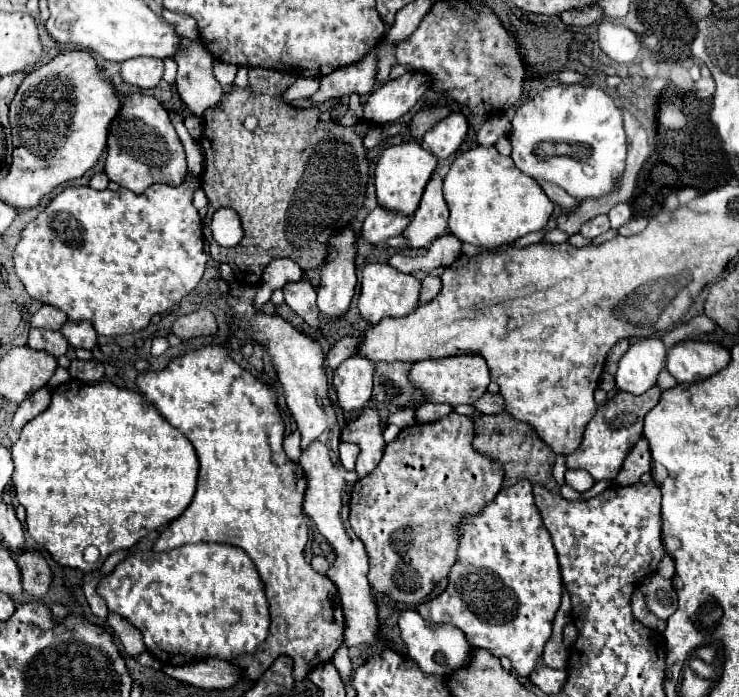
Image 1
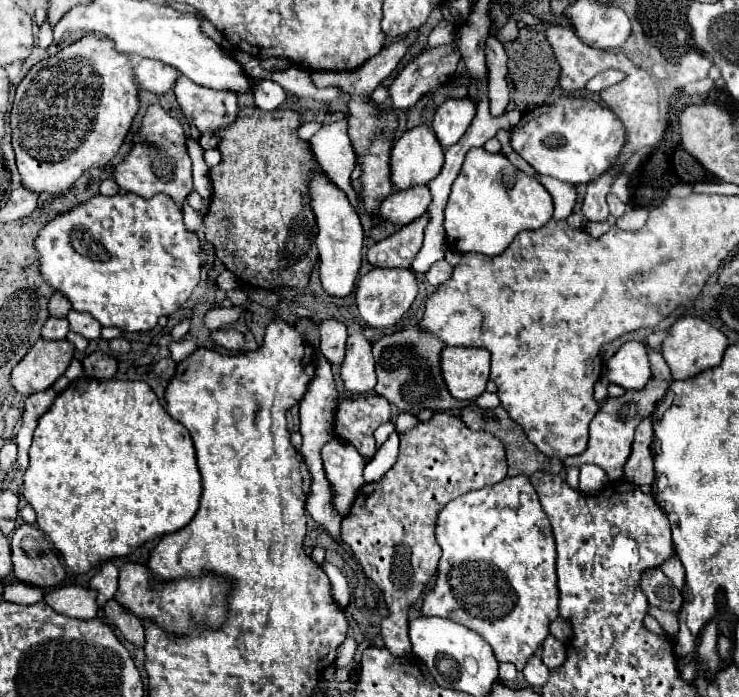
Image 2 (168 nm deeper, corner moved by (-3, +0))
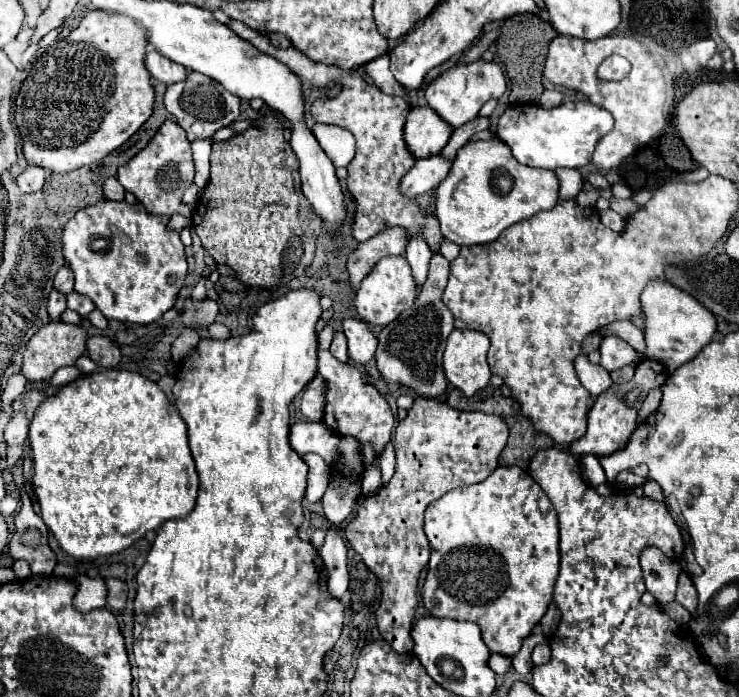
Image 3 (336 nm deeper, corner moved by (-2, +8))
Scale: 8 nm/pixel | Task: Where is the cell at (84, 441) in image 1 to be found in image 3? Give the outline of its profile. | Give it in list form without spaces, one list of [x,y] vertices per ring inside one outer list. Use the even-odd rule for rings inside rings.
[[[105,369],[91,375],[81,375],[79,379],[71,381],[69,385],[61,387],[55,395],[47,397],[35,411],[35,417],[29,427],[29,445],[32,451],[34,475],[31,479],[34,494],[41,505],[41,517],[45,525],[51,529],[59,545],[75,559],[95,559],[101,555],[113,555],[111,551],[121,553],[121,549],[133,545],[147,531],[161,527],[169,519],[181,519],[189,515],[195,507],[195,499],[199,493],[199,477],[195,471],[195,463],[187,445],[187,425],[181,419],[177,407],[169,403],[167,395],[159,389],[159,385],[137,371],[123,371],[123,369]]]

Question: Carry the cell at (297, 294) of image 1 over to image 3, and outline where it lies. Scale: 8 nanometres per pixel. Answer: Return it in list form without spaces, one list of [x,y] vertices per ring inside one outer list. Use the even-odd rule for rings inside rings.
[[[341,331],[335,333],[333,337],[333,343],[329,347],[329,351],[341,361],[341,363],[349,363],[349,355],[347,355],[347,341],[345,341],[345,335]]]

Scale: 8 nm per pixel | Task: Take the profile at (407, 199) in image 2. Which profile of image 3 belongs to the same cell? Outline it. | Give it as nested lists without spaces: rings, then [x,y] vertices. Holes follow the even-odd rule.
[[[433,155],[417,161],[413,169],[401,181],[401,193],[409,197],[417,197],[425,191],[435,189],[449,173],[453,161],[445,159],[443,155]]]

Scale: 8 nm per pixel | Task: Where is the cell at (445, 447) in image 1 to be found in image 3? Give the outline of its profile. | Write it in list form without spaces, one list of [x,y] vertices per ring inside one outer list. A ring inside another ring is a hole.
[[[417,397],[409,409],[407,419],[399,421],[393,435],[393,447],[397,455],[397,469],[391,481],[379,489],[375,495],[363,497],[357,507],[357,517],[345,527],[345,537],[349,545],[363,557],[363,563],[371,573],[377,575],[381,583],[381,605],[377,609],[377,627],[381,637],[393,647],[395,653],[411,653],[413,639],[411,627],[417,611],[417,581],[421,569],[429,561],[431,545],[423,533],[423,511],[433,501],[443,497],[447,491],[461,485],[473,485],[485,481],[495,469],[499,453],[507,443],[507,425],[497,415],[487,415],[479,411],[459,411],[449,407],[439,399]]]

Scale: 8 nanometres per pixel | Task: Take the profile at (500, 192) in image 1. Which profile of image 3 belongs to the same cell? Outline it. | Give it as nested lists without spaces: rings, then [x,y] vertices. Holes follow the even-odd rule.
[[[493,137],[467,143],[459,149],[453,169],[437,187],[435,213],[445,239],[457,245],[479,245],[495,241],[507,227],[531,219],[537,211],[553,209],[559,201],[559,179],[555,171],[519,165],[509,147]]]

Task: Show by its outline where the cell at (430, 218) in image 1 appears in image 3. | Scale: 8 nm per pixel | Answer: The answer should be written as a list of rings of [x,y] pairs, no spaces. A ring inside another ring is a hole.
[[[385,229],[377,237],[359,243],[359,247],[347,255],[347,271],[349,271],[349,287],[353,293],[357,293],[361,281],[367,277],[367,273],[377,265],[381,257],[387,255],[403,255],[405,247],[409,243],[409,235],[405,229]]]

